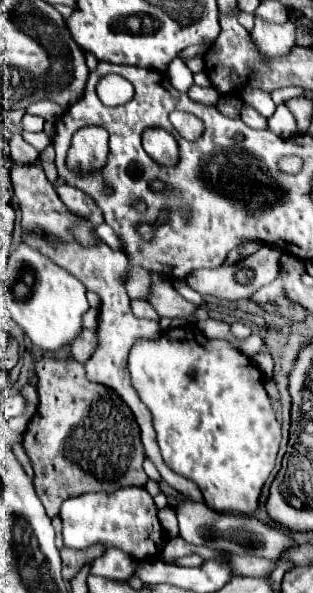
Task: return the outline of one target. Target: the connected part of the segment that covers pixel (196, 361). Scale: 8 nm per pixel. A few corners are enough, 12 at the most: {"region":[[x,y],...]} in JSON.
{"region":[[194,324],[136,342],[164,462],[252,514],[282,442],[260,368]]}

